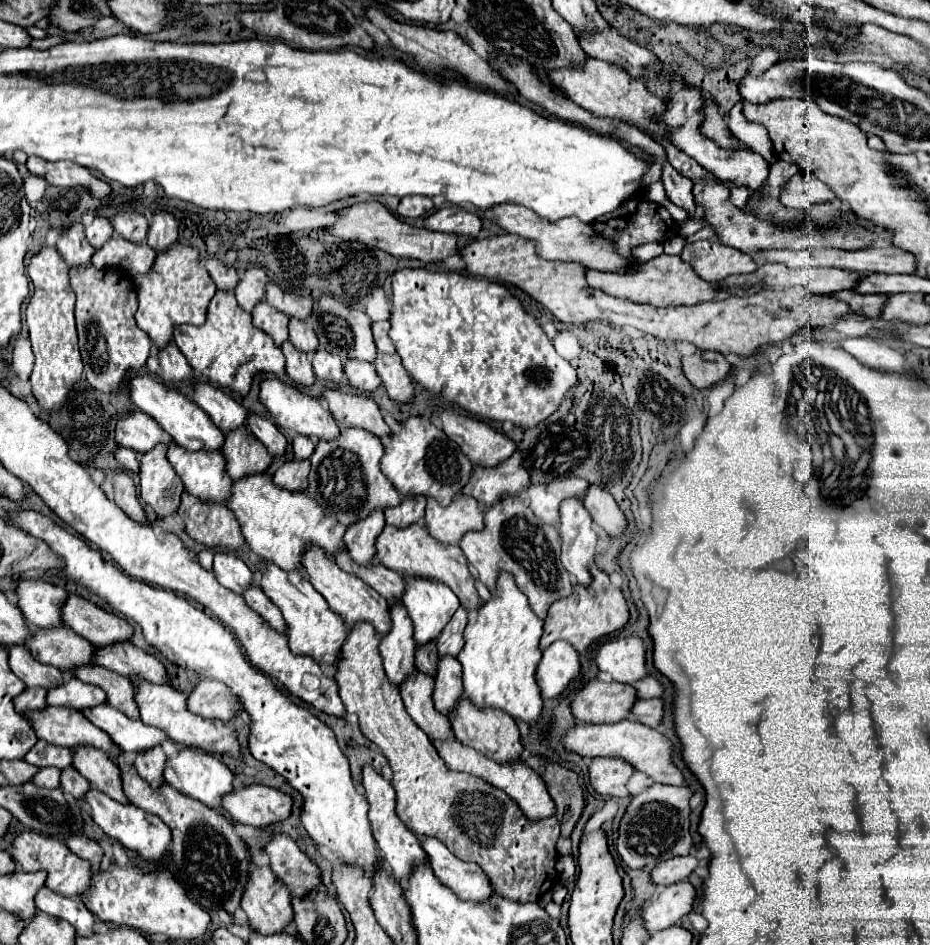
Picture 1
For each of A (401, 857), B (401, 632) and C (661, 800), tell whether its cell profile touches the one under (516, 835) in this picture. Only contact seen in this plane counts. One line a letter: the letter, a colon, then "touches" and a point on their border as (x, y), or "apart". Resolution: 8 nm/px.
A: touches (398, 815)
B: touches (383, 664)
C: apart

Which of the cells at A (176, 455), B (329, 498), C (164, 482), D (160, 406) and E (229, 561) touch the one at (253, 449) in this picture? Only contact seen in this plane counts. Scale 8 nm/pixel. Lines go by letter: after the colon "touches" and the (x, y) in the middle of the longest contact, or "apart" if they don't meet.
A: touches (226, 467)
B: apart
C: apart
D: touches (223, 441)
E: apart

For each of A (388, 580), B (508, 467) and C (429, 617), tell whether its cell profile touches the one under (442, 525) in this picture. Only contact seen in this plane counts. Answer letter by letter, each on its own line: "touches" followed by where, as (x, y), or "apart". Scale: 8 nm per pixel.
A: apart
B: touches (474, 498)
C: apart

